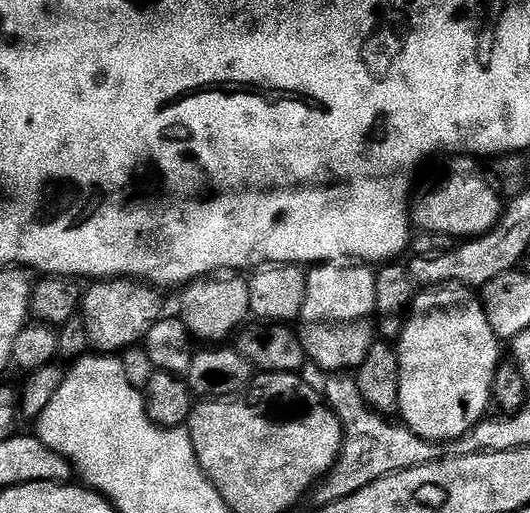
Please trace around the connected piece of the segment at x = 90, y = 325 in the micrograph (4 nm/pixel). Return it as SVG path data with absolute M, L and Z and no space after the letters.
M115 278L94 282L85 289L80 305L80 315L88 330L90 348L98 354L121 354L127 348L141 345L148 330L163 319L162 300L157 291L145 282L129 278Z

